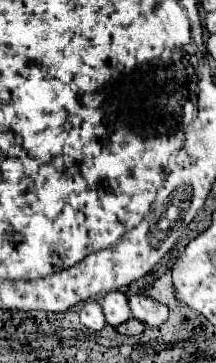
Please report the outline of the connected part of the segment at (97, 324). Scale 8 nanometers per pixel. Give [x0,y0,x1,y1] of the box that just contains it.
[80,301,106,331]

